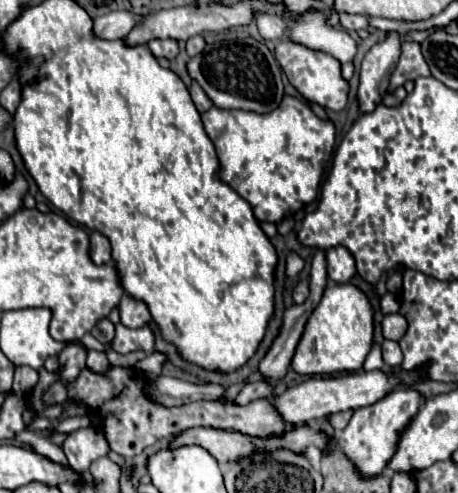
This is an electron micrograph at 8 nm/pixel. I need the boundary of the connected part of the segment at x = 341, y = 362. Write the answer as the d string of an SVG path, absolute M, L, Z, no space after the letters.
M338 284L324 290L320 304L310 314L304 334L296 346L290 368L298 374L332 374L332 372L358 372L372 348L372 308L362 290L352 284Z

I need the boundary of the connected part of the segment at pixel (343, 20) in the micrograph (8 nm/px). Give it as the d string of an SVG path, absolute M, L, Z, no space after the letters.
M340 14L340 24L346 30L360 30L368 26L368 18L360 16L360 14Z

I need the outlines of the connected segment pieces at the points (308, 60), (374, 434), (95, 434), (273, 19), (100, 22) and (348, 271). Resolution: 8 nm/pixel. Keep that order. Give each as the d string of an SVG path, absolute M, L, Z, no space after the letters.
M284 38L282 42L278 42L276 46L276 60L280 62L282 70L286 72L290 84L310 102L316 102L320 104L322 108L328 108L328 110L334 110L334 112L340 112L346 102L348 102L348 90L350 90L350 84L348 80L342 78L342 66L340 62L322 52L322 50L312 50L312 48L306 48L302 44L296 44L288 38Z
M394 388L376 404L354 410L352 420L338 434L338 442L344 454L356 462L362 476L376 476L384 472L388 460L392 458L396 450L398 434L406 428L406 424L412 420L412 416L420 408L420 398L422 394L414 388Z
M82 428L74 430L62 442L62 450L68 458L68 464L80 472L88 472L92 460L108 454L108 442L104 434L96 428Z
M270 14L256 16L256 24L264 40L280 40L282 36L286 36L286 30L288 30L286 22L280 16L270 16Z
M110 12L104 14L100 18L94 18L94 32L100 38L106 40L116 40L116 38L124 38L128 36L128 32L140 24L144 20L144 16L134 14L134 12Z
M336 246L326 250L328 276L334 282L350 282L356 276L356 260L348 248Z

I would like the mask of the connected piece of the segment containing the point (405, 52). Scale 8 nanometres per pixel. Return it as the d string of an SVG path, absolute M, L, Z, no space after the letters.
M404 42L402 44L402 52L400 52L400 60L392 72L390 78L390 90L402 86L406 80L416 80L420 76L430 76L430 68L422 56L420 44L416 42Z

